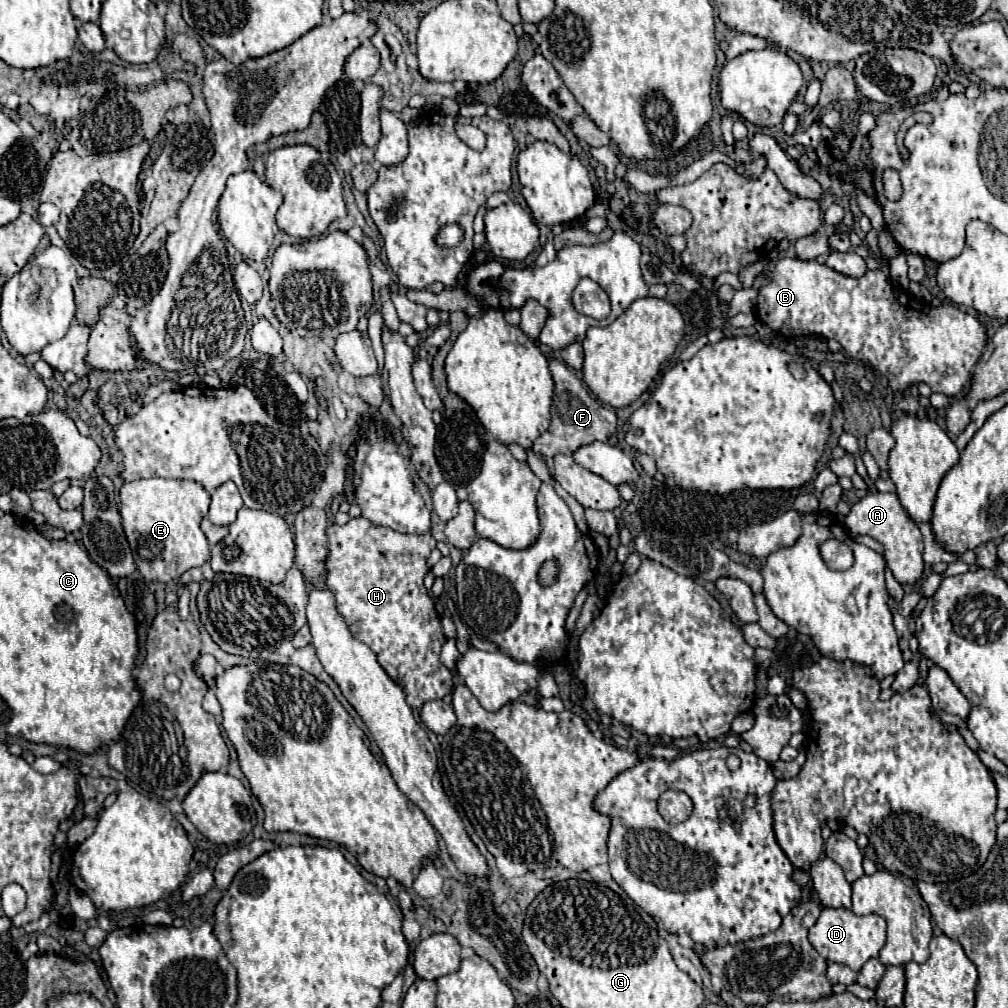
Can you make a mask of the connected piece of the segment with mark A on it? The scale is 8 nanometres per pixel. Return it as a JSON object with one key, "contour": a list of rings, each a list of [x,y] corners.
{"contour":[[[869,492],[865,498],[861,498],[857,504],[851,506],[851,512],[843,522],[845,522],[845,530],[849,532],[851,538],[863,534],[863,536],[871,536],[883,544],[887,566],[891,568],[891,572],[899,584],[915,584],[917,580],[921,580],[923,570],[925,570],[923,536],[921,536],[917,524],[903,510],[897,494]]]}

